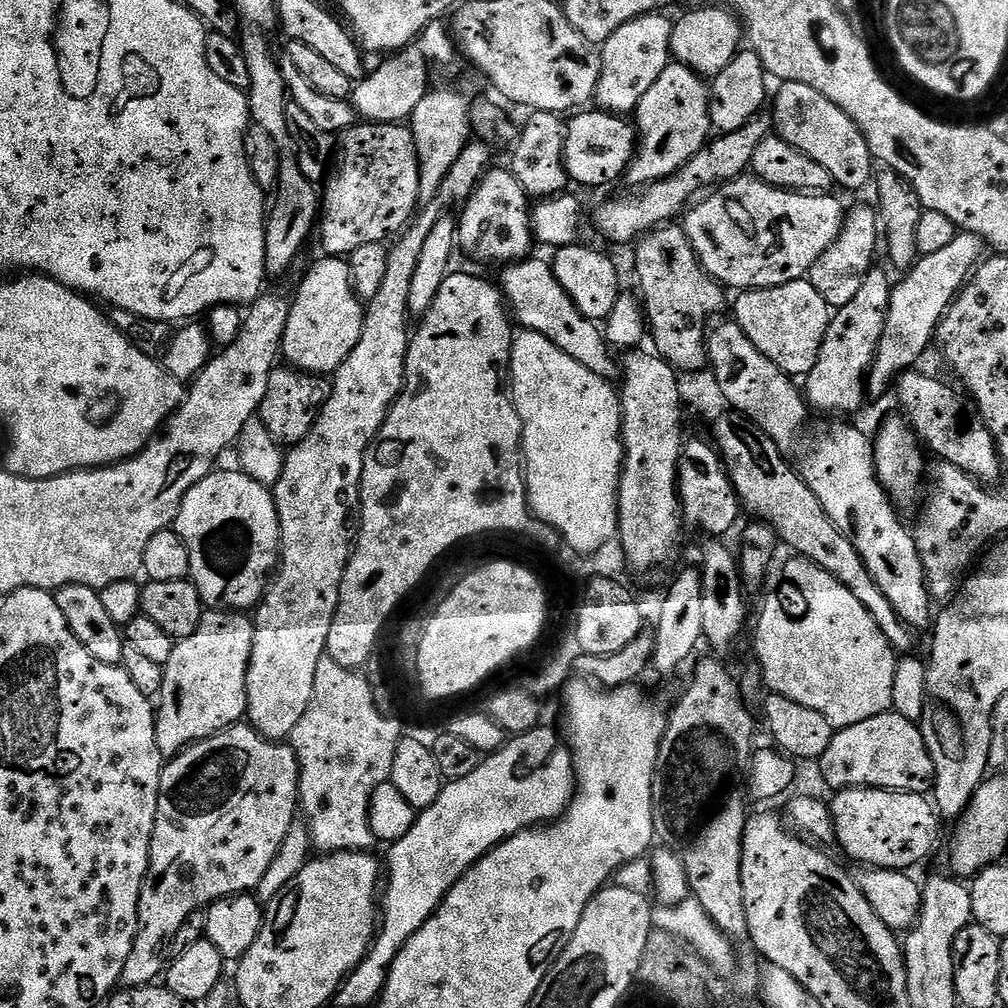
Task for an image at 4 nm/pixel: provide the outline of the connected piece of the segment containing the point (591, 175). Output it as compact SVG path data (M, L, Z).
M580 110L567 121L564 130L564 165L569 181L584 188L604 188L628 171L636 155L637 135L633 125L623 115L603 110Z

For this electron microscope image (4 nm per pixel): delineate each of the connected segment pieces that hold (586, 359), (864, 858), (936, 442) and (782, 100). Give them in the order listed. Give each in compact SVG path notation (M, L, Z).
M525 258L517 263L507 265L501 271L504 273L501 274L500 280L498 279L499 287L503 291L504 299L507 307L510 309L511 315L514 317L515 323L521 329L537 332L550 338L554 342L554 346L558 346L566 354L570 354L570 358L574 358L574 362L582 362L582 366L586 366L586 370L598 374L603 380L609 382L615 381L615 376L616 379L618 376L618 360L612 357L614 355L613 351L610 349L608 341L605 340L605 333L598 327L597 321L587 320L576 309L572 299L566 294L566 290L562 290L562 286L558 282L556 275L552 272L552 265L547 259L532 259Z
M841 788L835 793L836 796L830 800L830 811L832 814L832 827L834 829L835 843L840 843L840 848L852 860L864 864L869 869L891 868L893 870L912 870L915 864L920 864L932 852L932 847L936 844L936 820L938 813L934 807L933 801L927 795L918 792L887 792L884 788Z
M909 370L894 384L896 396L904 407L903 415L913 432L922 441L923 447L945 464L958 466L973 480L989 482L1002 471L1000 456L990 430L984 425L975 403L967 395L955 392L948 384L927 376L924 372Z
M784 82L779 87L777 92L775 89L770 109L775 135L818 162L818 166L826 166L833 185L864 188L868 184L869 187L874 176L874 157L860 127L838 106L834 106L830 98L814 90L814 86L806 86L802 82Z

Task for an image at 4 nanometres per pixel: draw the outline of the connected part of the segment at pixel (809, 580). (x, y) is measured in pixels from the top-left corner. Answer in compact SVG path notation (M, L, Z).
M791 559L785 562L780 572L780 582L765 598L756 624L756 660L760 663L758 671L763 687L769 693L798 702L798 706L818 710L834 730L891 712L898 654L890 646L886 634L882 634L878 622L870 618L870 610L866 610L866 606L862 606L862 602L858 602L858 598L834 578L834 574L809 560Z

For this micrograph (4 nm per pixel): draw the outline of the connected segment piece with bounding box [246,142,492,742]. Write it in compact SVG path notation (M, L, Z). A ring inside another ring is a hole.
M483 142L469 143L468 147L462 150L462 154L458 158L458 162L454 162L454 166L450 166L450 172L446 174L446 178L442 182L442 186L436 194L435 200L427 201L417 211L414 219L409 223L408 227L403 232L395 237L394 243L388 248L388 261L386 262L386 274L382 277L382 284L378 286L378 292L374 294L374 298L370 298L366 302L364 309L364 321L362 322L362 338L358 338L358 346L354 346L354 350L350 350L350 354L346 358L346 362L342 362L342 366L331 377L330 391L328 399L325 400L320 416L314 422L314 426L310 430L310 434L306 434L306 438L302 442L291 445L287 449L284 457L284 469L282 470L282 478L278 478L278 482L274 486L274 499L276 501L276 509L278 510L278 522L280 523L280 554L278 557L278 567L271 577L270 583L265 591L264 599L260 601L254 612L254 646L250 654L250 662L248 663L248 673L246 674L246 702L248 703L248 711L246 713L247 723L251 724L252 728L260 736L265 736L267 740L284 742L289 739L294 730L294 726L298 726L302 714L306 714L306 710L310 706L310 698L314 694L314 670L318 670L318 662L326 654L328 647L328 639L330 638L330 626L334 622L334 614L338 606L338 598L340 597L340 583L344 577L344 571L348 565L348 560L352 556L354 547L354 521L357 519L360 510L360 479L362 478L362 466L364 465L364 455L371 444L372 439L380 433L380 427L384 424L384 420L388 416L388 411L392 409L392 403L395 402L400 391L404 389L404 359L408 353L408 341L410 339L410 324L408 328L408 320L410 321L410 313L408 311L408 295L410 294L410 282L414 279L414 270L418 267L418 258L422 255L422 246L426 242L426 238L430 235L430 230L434 230L434 222L438 222L438 218L442 218L445 214L457 206L463 205L464 201L470 198L470 194L476 189L476 184L484 177L484 173L489 171L492 160L489 145Z

